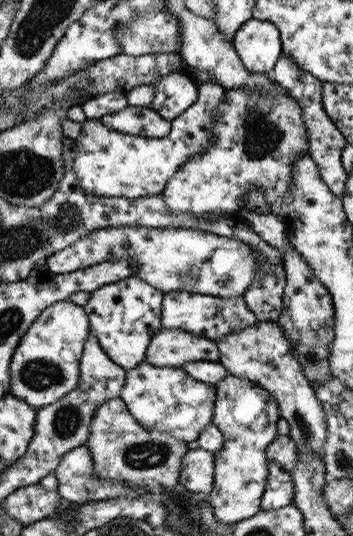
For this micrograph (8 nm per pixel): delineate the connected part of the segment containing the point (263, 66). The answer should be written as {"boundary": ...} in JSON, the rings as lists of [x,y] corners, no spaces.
{"boundary":[[[251,18],[232,39],[242,63],[254,73],[271,73],[282,55],[279,29],[270,21]]]}

